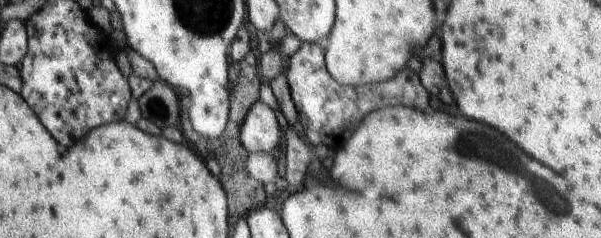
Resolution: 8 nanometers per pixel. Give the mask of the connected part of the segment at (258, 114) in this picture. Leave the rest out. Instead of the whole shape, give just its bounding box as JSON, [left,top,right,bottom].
[239,101,283,154]

